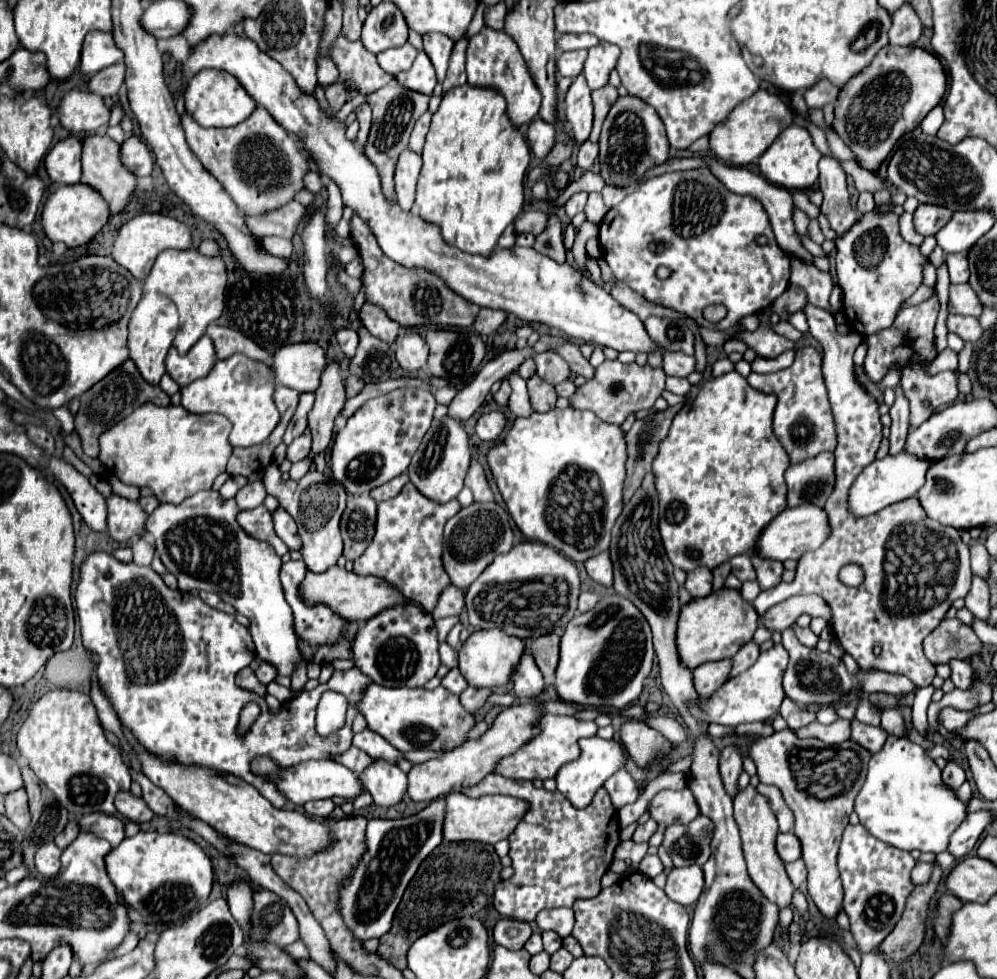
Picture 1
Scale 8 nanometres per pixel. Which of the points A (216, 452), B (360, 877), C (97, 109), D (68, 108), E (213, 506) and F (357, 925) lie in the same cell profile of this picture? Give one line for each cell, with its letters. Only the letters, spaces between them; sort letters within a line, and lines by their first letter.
A
B F
C D
E

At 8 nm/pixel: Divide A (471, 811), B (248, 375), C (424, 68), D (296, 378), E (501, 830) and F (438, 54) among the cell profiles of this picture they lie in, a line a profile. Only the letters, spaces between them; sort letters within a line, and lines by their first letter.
A E
B
C
D
F

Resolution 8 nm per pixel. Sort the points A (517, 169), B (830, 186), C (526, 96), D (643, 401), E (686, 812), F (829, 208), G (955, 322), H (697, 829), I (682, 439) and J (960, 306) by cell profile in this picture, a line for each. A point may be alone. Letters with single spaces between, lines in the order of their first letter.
A
B F
C
D
E
G
H
I
J

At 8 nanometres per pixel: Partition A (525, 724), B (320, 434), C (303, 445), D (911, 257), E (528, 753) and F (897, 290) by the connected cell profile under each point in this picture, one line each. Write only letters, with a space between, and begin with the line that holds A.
A
B
C
D F
E

